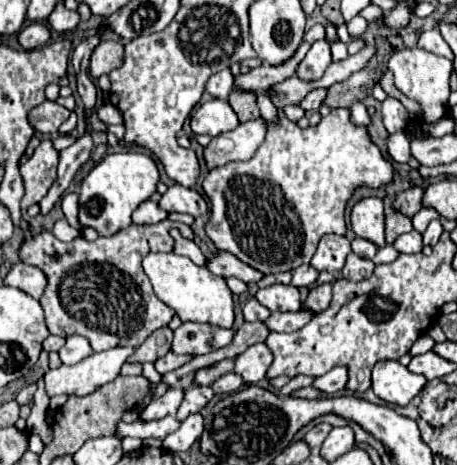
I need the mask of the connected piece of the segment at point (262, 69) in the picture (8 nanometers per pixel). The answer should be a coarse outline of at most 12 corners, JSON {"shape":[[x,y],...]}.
{"shape":[[303,40],[289,60],[237,76],[235,86],[261,92],[295,74],[311,44]]}

